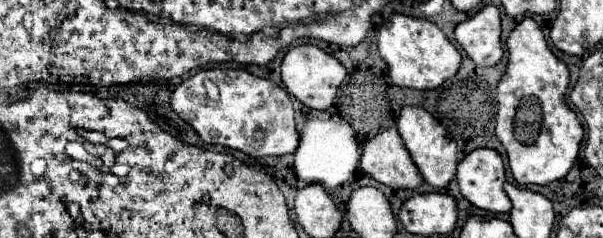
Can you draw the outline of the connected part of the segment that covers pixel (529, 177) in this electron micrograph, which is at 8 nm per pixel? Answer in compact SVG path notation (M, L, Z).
M525 18L521 24L515 26L515 30L507 38L507 50L509 50L509 62L507 70L501 76L497 84L497 126L495 134L499 142L507 150L509 168L519 184L551 184L555 180L561 180L567 176L567 172L573 168L579 156L581 140L583 140L583 126L577 118L577 114L567 106L565 92L569 86L569 70L567 66L549 50L547 40L539 28L539 24L533 18Z

